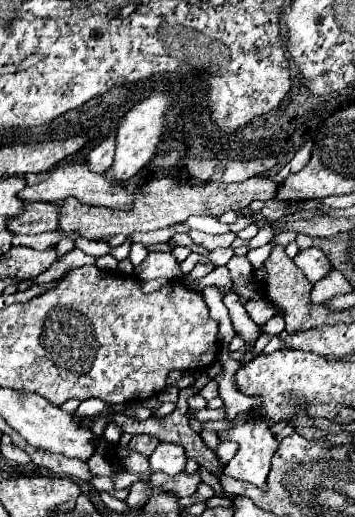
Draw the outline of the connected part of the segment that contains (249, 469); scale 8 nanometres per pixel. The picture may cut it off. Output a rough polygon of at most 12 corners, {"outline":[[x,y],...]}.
{"outline":[[265,419],[219,433],[237,441],[225,475],[265,489],[279,439]]}

